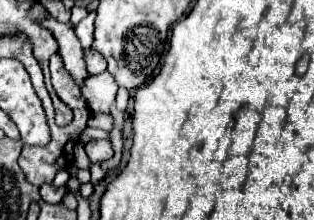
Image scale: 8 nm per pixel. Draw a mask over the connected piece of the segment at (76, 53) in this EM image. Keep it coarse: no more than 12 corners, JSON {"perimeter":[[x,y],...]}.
{"perimeter":[[45,17],[59,43],[59,55],[73,81],[83,87],[89,77],[83,47],[69,23]]}

